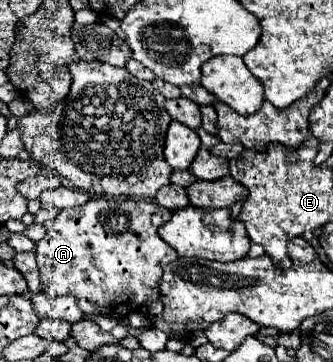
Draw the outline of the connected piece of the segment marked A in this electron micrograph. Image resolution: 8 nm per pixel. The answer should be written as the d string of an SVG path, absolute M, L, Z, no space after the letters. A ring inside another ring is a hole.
M89 199L81 207L61 209L51 221L45 239L37 245L37 263L41 271L43 291L51 297L73 295L85 315L127 315L139 311L147 301L161 297L159 279L163 267L177 259L177 253L159 237L157 229L167 223L171 211L149 201L115 201L115 199Z

